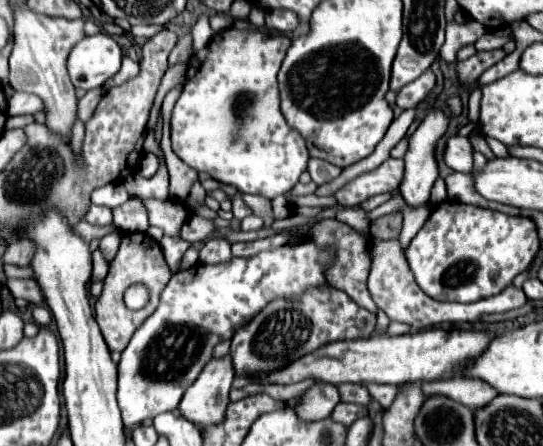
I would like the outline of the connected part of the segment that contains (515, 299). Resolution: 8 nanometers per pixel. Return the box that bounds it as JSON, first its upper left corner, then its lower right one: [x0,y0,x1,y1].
[368,239,524,331]

